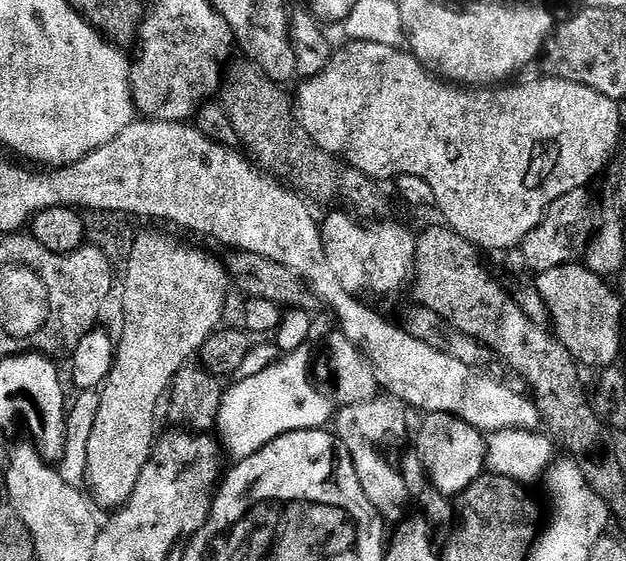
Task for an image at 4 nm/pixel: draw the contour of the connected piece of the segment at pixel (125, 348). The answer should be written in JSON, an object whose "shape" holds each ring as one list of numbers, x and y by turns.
{"shape":[[140,232,127,261,121,337,118,336,112,369,102,384,101,397,95,405,98,415,87,441,85,483,92,502,98,508,122,507,131,493,135,493,139,473,143,473,155,446,153,422,157,419,156,407,162,395,164,398,168,392,172,378,192,360,190,358,198,350,199,353,208,344,210,336,220,328,218,325,225,311,227,289,231,287,228,272,218,260,216,262,207,254,181,245,160,233]]}

